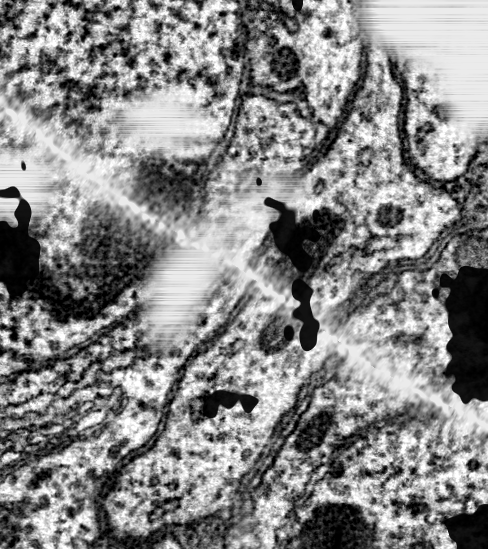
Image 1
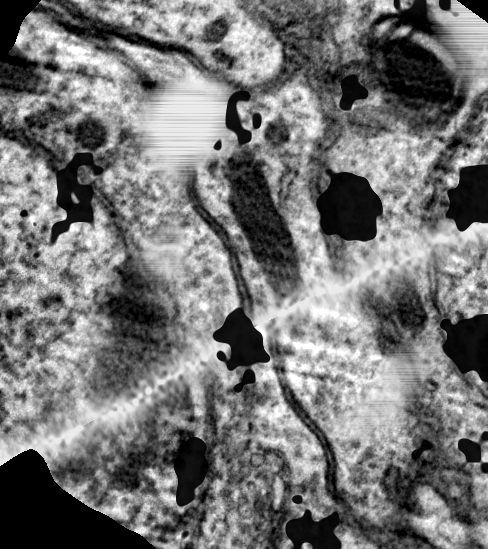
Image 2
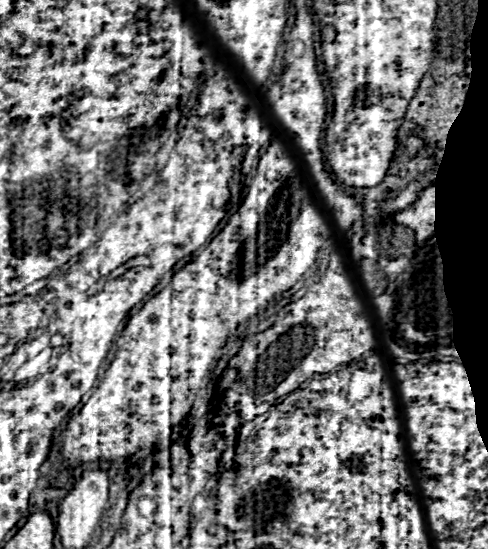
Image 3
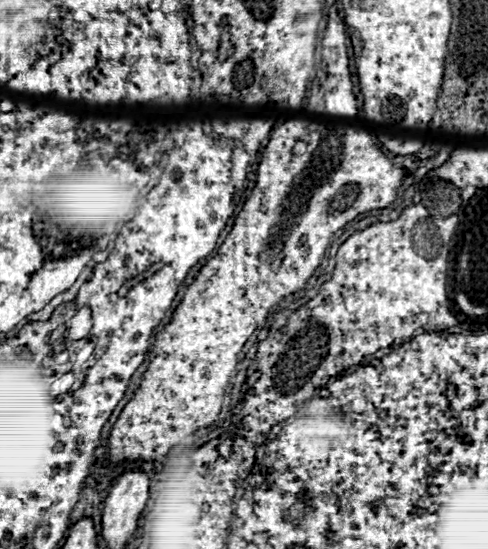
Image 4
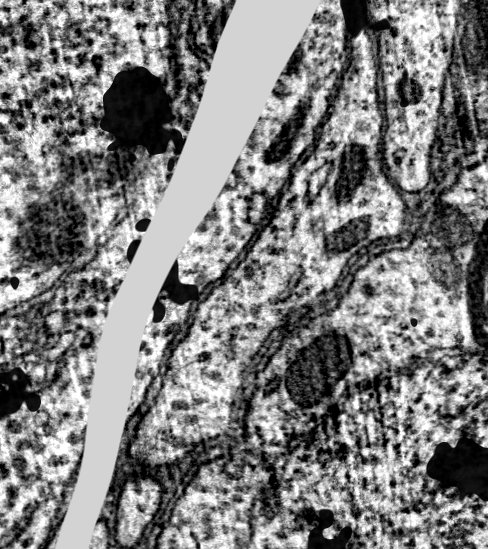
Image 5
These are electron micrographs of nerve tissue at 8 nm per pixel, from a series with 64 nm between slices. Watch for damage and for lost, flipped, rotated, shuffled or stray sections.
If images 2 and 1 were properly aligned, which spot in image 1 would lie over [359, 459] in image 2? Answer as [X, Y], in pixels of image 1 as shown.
[165, 468]

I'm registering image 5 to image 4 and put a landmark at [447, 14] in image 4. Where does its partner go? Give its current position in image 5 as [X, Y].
[461, 5]

